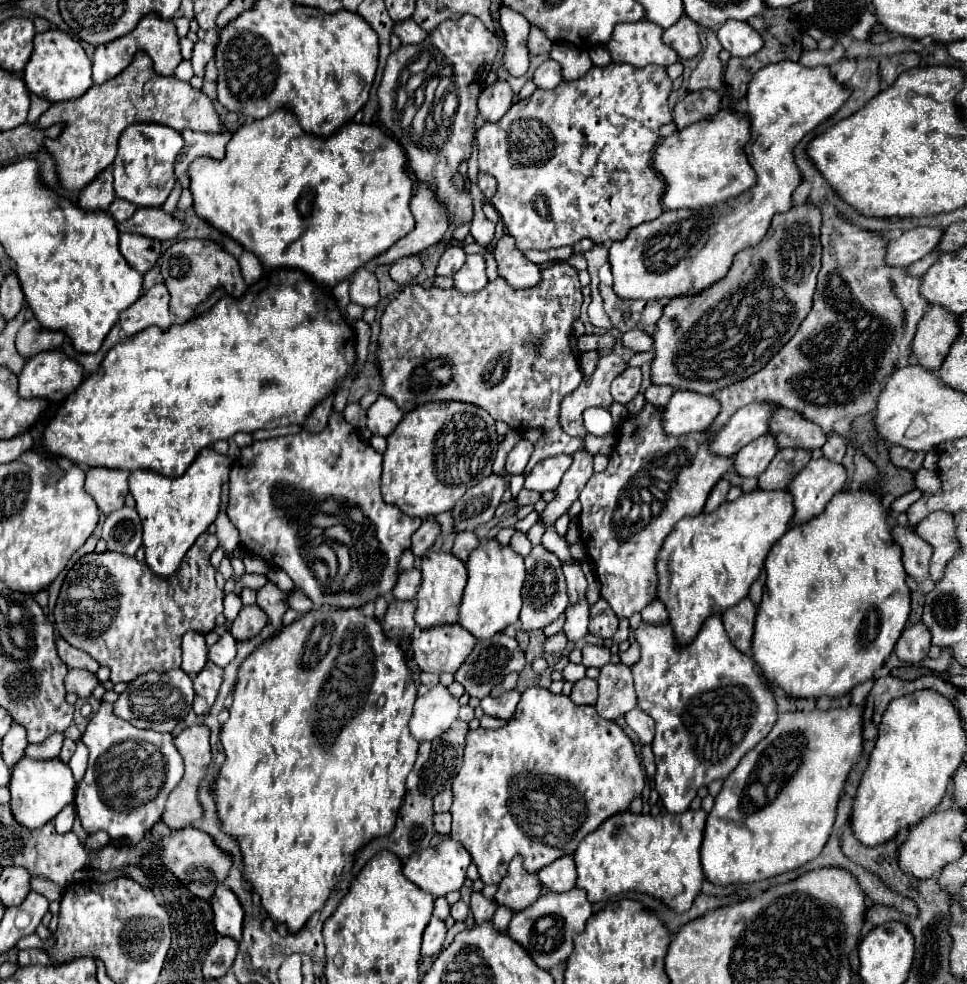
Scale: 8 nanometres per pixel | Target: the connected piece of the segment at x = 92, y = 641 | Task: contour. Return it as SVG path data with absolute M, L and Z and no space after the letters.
M203 533L197 543L187 551L181 567L175 575L159 577L147 563L139 563L135 557L117 555L111 551L89 553L81 557L67 573L55 605L55 625L65 641L73 647L89 653L101 667L109 667L109 681L129 683L147 671L171 671L181 665L181 637L187 631L209 633L215 629L215 617L223 611L223 591L217 589L215 569L209 563L211 553L217 549L217 537Z

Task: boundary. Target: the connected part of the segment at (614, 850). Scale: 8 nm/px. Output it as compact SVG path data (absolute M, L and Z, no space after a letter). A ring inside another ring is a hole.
M703 809L699 811L685 811L681 815L633 815L631 811L625 811L625 815L613 815L613 819L607 819L593 835L587 835L573 859L577 867L577 887L587 891L589 903L605 901L609 897L627 893L627 891L637 891L651 895L659 901L663 901L665 907L673 909L675 913L685 913L693 899L699 895L701 885L703 885L703 871L701 871L701 841L703 841L703 827L705 827L707 813Z

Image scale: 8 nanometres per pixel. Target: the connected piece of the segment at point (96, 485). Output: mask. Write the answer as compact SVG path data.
M93 467L87 469L85 491L95 499L97 509L103 515L111 515L113 511L125 505L125 495L129 493L127 479L129 479L129 471Z

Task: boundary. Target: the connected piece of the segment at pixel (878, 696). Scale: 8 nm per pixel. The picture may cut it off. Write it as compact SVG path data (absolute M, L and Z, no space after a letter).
M935 675L919 677L917 681L907 681L907 683L897 677L875 679L873 691L863 709L863 737L865 739L877 737L877 727L881 723L881 715L887 709L889 701L893 701L895 697L919 691L919 689L933 689L941 693L941 685L949 685L949 681L943 681L941 677L935 677Z

